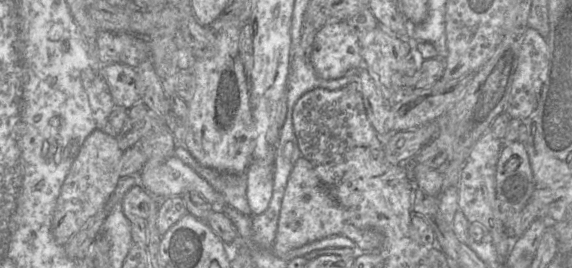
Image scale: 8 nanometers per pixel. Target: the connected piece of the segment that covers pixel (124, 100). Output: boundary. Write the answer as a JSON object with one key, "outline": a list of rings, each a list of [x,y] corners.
{"outline":[[[119,62],[103,64],[101,76],[105,79],[116,106],[130,109],[141,101],[136,67]]]}

